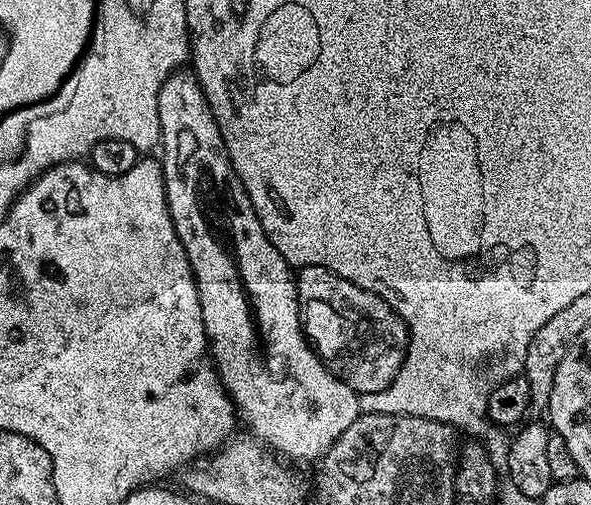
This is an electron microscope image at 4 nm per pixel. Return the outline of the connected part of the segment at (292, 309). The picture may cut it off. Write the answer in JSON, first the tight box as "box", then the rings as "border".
{"box":[159,71,361,464],"border":[[[190,71],[172,72],[161,86],[159,126],[163,148],[163,185],[169,214],[195,275],[209,355],[223,389],[231,397],[238,419],[247,423],[251,431],[248,433],[254,439],[288,461],[300,460],[303,464],[310,460],[318,462],[361,415],[360,393],[354,392],[356,389],[352,385],[337,379],[309,343],[299,316],[296,273],[292,265],[281,258],[277,246],[269,242],[253,210],[251,196],[245,194],[245,186],[233,170],[221,130],[209,110],[209,102]]]}

